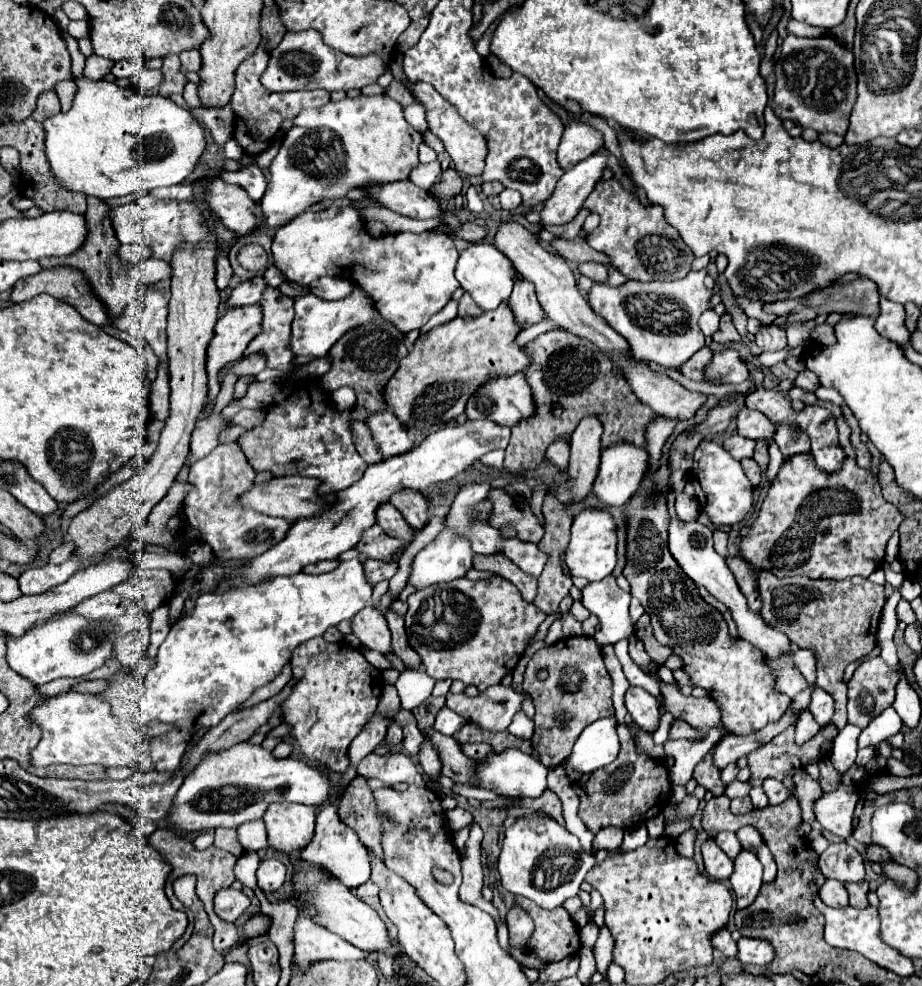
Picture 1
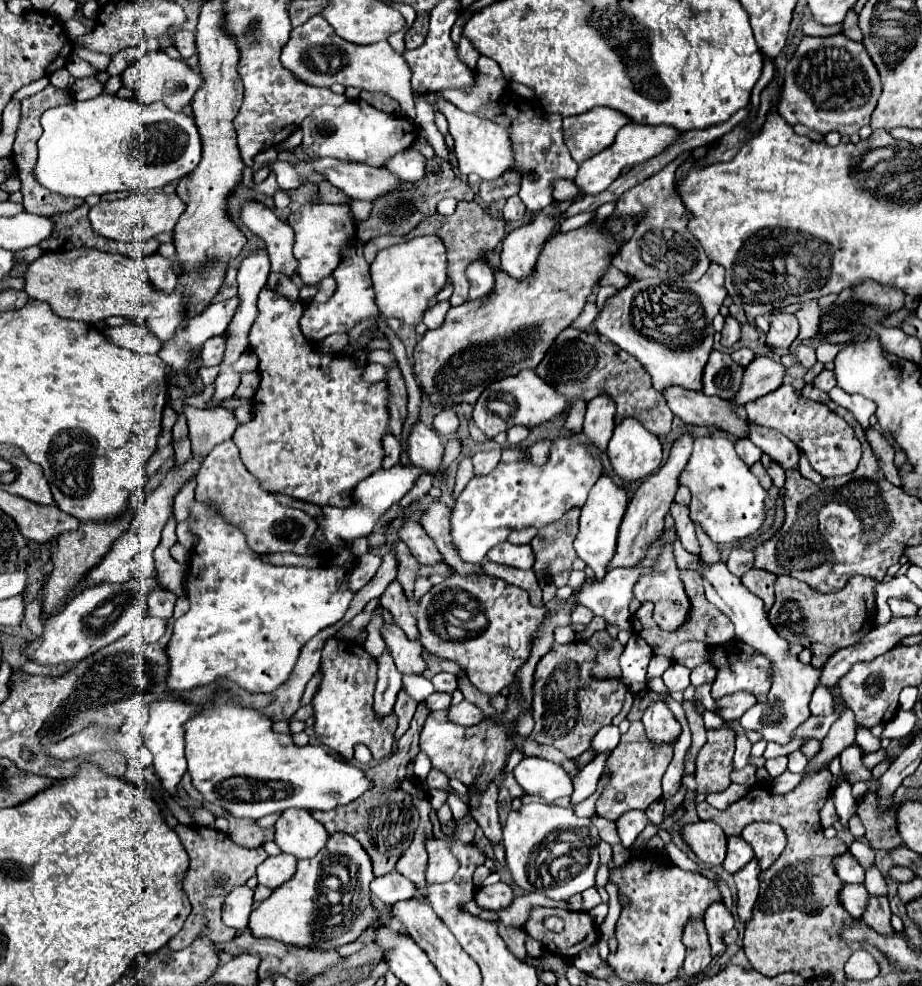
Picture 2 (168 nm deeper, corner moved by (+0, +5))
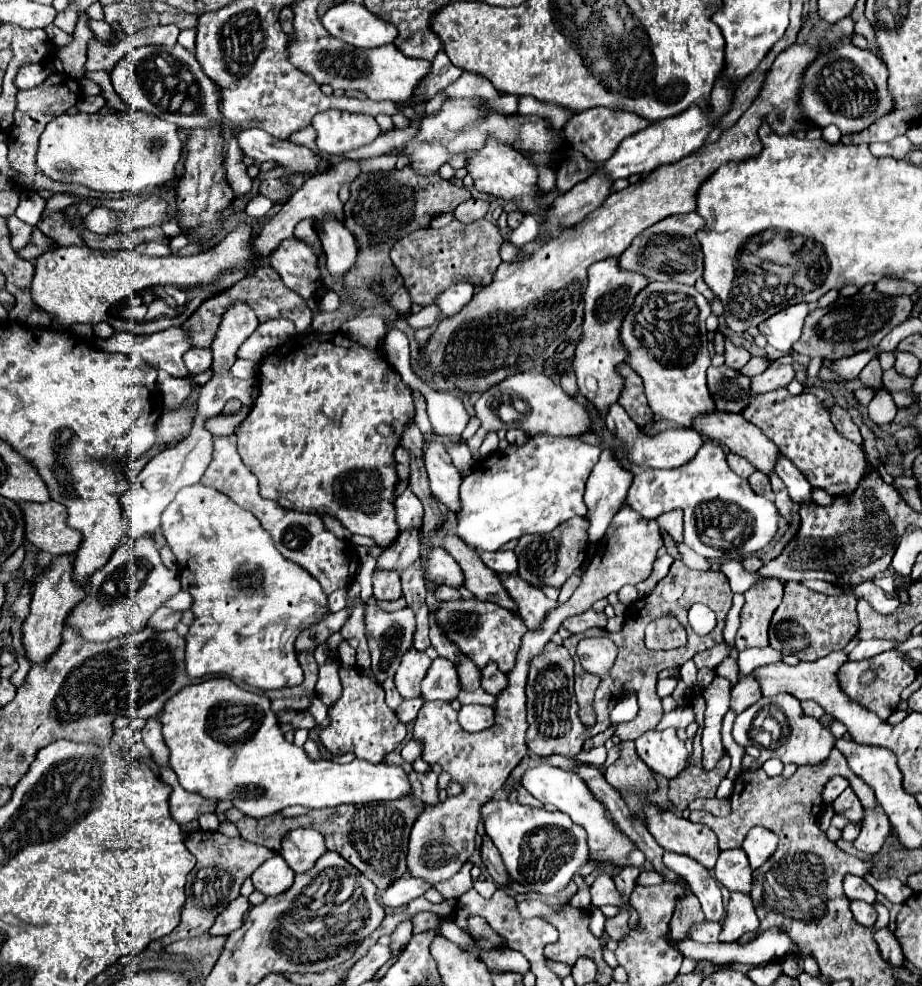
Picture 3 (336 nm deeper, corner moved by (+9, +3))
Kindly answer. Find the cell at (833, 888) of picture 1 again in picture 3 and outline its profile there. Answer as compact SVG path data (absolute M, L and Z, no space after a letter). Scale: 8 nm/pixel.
M851 901L851 911L857 923L865 925L865 927L873 927L877 921L877 911L873 905L867 905L863 901Z

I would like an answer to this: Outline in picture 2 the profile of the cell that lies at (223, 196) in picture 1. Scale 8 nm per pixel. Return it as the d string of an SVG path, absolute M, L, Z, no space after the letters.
M244 199L240 207L240 221L260 239L264 239L272 271L294 275L296 259L292 259L292 227L280 221L264 203Z

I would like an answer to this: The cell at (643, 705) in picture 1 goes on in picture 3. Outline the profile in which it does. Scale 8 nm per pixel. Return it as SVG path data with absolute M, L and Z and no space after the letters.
M675 729L647 731L637 741L637 753L651 771L665 779L675 779L687 765L685 743L677 739Z

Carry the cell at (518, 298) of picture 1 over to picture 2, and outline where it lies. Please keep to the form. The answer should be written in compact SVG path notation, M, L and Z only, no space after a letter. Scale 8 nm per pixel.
M538 215L532 223L526 223L508 233L502 245L502 269L508 271L508 275L514 279L530 277L536 267L540 247L554 227L556 223L550 215Z

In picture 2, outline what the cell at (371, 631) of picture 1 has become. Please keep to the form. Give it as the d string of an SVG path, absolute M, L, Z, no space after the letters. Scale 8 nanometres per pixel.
M384 621L380 627L380 635L398 667L400 673L422 673L426 663L420 657L422 647L420 643L412 643L406 639L404 631L400 631L400 627L394 621Z

